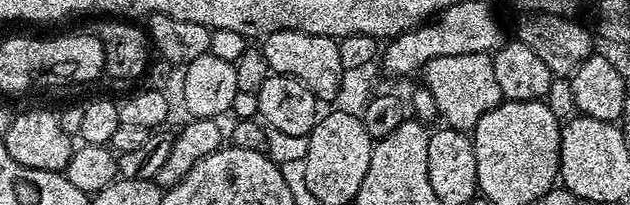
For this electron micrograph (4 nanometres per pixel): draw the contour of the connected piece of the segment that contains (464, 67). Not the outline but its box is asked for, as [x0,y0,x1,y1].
[423,53,503,131]

